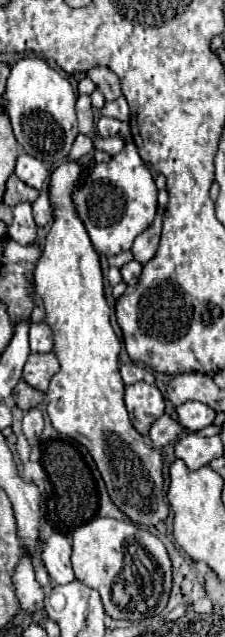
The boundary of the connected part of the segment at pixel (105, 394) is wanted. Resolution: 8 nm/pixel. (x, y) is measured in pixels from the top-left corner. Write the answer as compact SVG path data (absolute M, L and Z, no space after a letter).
M65 162L51 174L51 206L55 212L55 222L51 224L51 230L45 238L43 254L35 268L35 290L43 298L47 318L45 322L51 326L55 336L55 354L59 358L59 372L51 378L47 396L47 414L51 418L53 428L69 436L77 442L81 442L89 454L93 456L103 482L107 486L109 498L113 504L137 526L143 528L155 528L159 522L165 522L169 514L169 506L163 494L163 458L161 454L145 442L145 438L133 428L125 404L123 404L123 380L119 376L119 340L113 332L109 322L109 310L105 294L103 294L103 272L99 264L99 256L91 246L91 240L87 238L87 232L83 230L83 222L75 218L75 208L71 206L71 192L81 176L81 166L77 162Z

